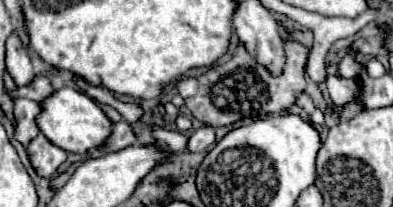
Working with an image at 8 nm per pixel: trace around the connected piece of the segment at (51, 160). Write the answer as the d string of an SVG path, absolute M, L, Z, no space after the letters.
M38 134L26 148L30 152L30 158L32 158L32 166L38 170L40 176L52 176L56 174L58 166L62 162L66 162L68 154L54 146L44 134Z

